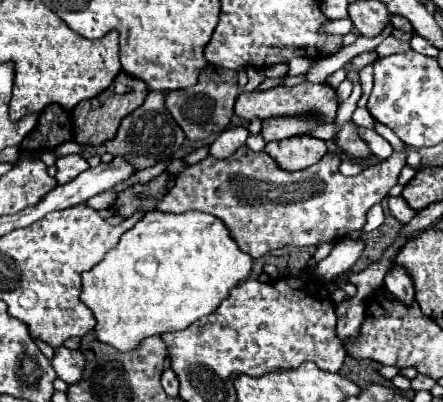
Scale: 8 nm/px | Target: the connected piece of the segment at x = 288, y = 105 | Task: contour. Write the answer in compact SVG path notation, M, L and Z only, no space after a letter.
M300 83L300 85L294 85L294 87L284 87L284 85L278 85L278 87L272 87L272 89L266 89L266 91L260 91L260 89L254 89L254 91L246 91L246 93L240 93L238 99L236 99L236 105L234 105L234 113L242 119L268 119L268 117L280 117L280 115L306 115L306 113L318 113L324 121L334 121L336 117L336 109L338 109L338 101L336 101L336 91L326 85L326 83Z

